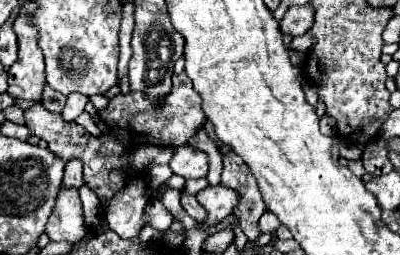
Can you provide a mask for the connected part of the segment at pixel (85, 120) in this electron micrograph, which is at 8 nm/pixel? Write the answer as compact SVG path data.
M86 111L79 115L75 122L78 123L79 125L82 125L89 133L91 133L91 135L99 137L99 135L101 135L101 131L97 129L97 125L95 125L95 122L91 118L91 116L85 112Z

